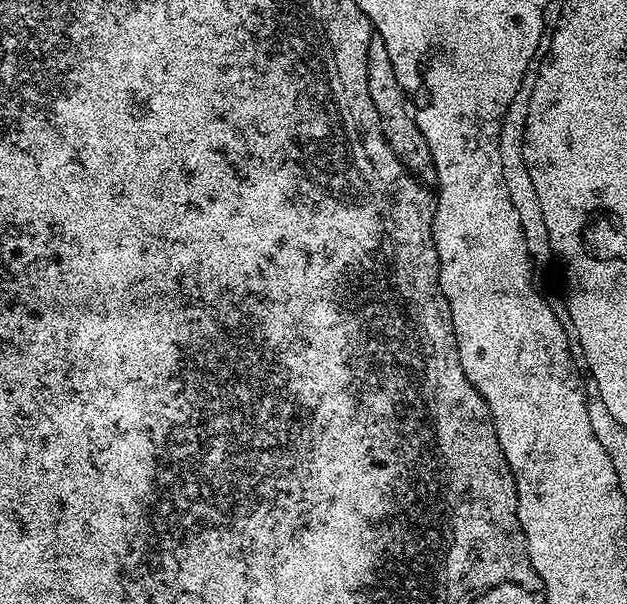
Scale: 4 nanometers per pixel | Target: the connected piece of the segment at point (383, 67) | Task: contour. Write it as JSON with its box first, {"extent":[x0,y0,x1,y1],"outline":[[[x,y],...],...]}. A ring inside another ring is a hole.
{"extent":[367,37,438,185],"outline":[[[377,37],[369,41],[369,57],[367,58],[367,80],[369,81],[369,97],[373,101],[373,109],[377,109],[377,117],[381,121],[381,133],[393,149],[393,153],[405,165],[405,169],[414,179],[424,185],[438,184],[437,165],[433,165],[433,153],[425,142],[425,133],[417,129],[417,121],[413,108],[397,81],[397,73],[393,73],[393,61],[389,61],[389,53],[385,45]]]}

